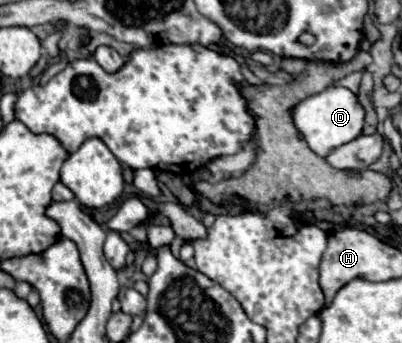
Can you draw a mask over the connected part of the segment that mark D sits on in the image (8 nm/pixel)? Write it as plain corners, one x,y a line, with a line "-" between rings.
340,85
326,87
322,93
316,93
316,95
304,99
294,109
296,129
302,133
304,141
310,145
310,149
314,153
318,153
320,157
328,157
340,145
346,145
346,143
358,139
362,135
364,117
366,117
366,113
364,113
364,107
360,105
358,97
350,89
340,87

